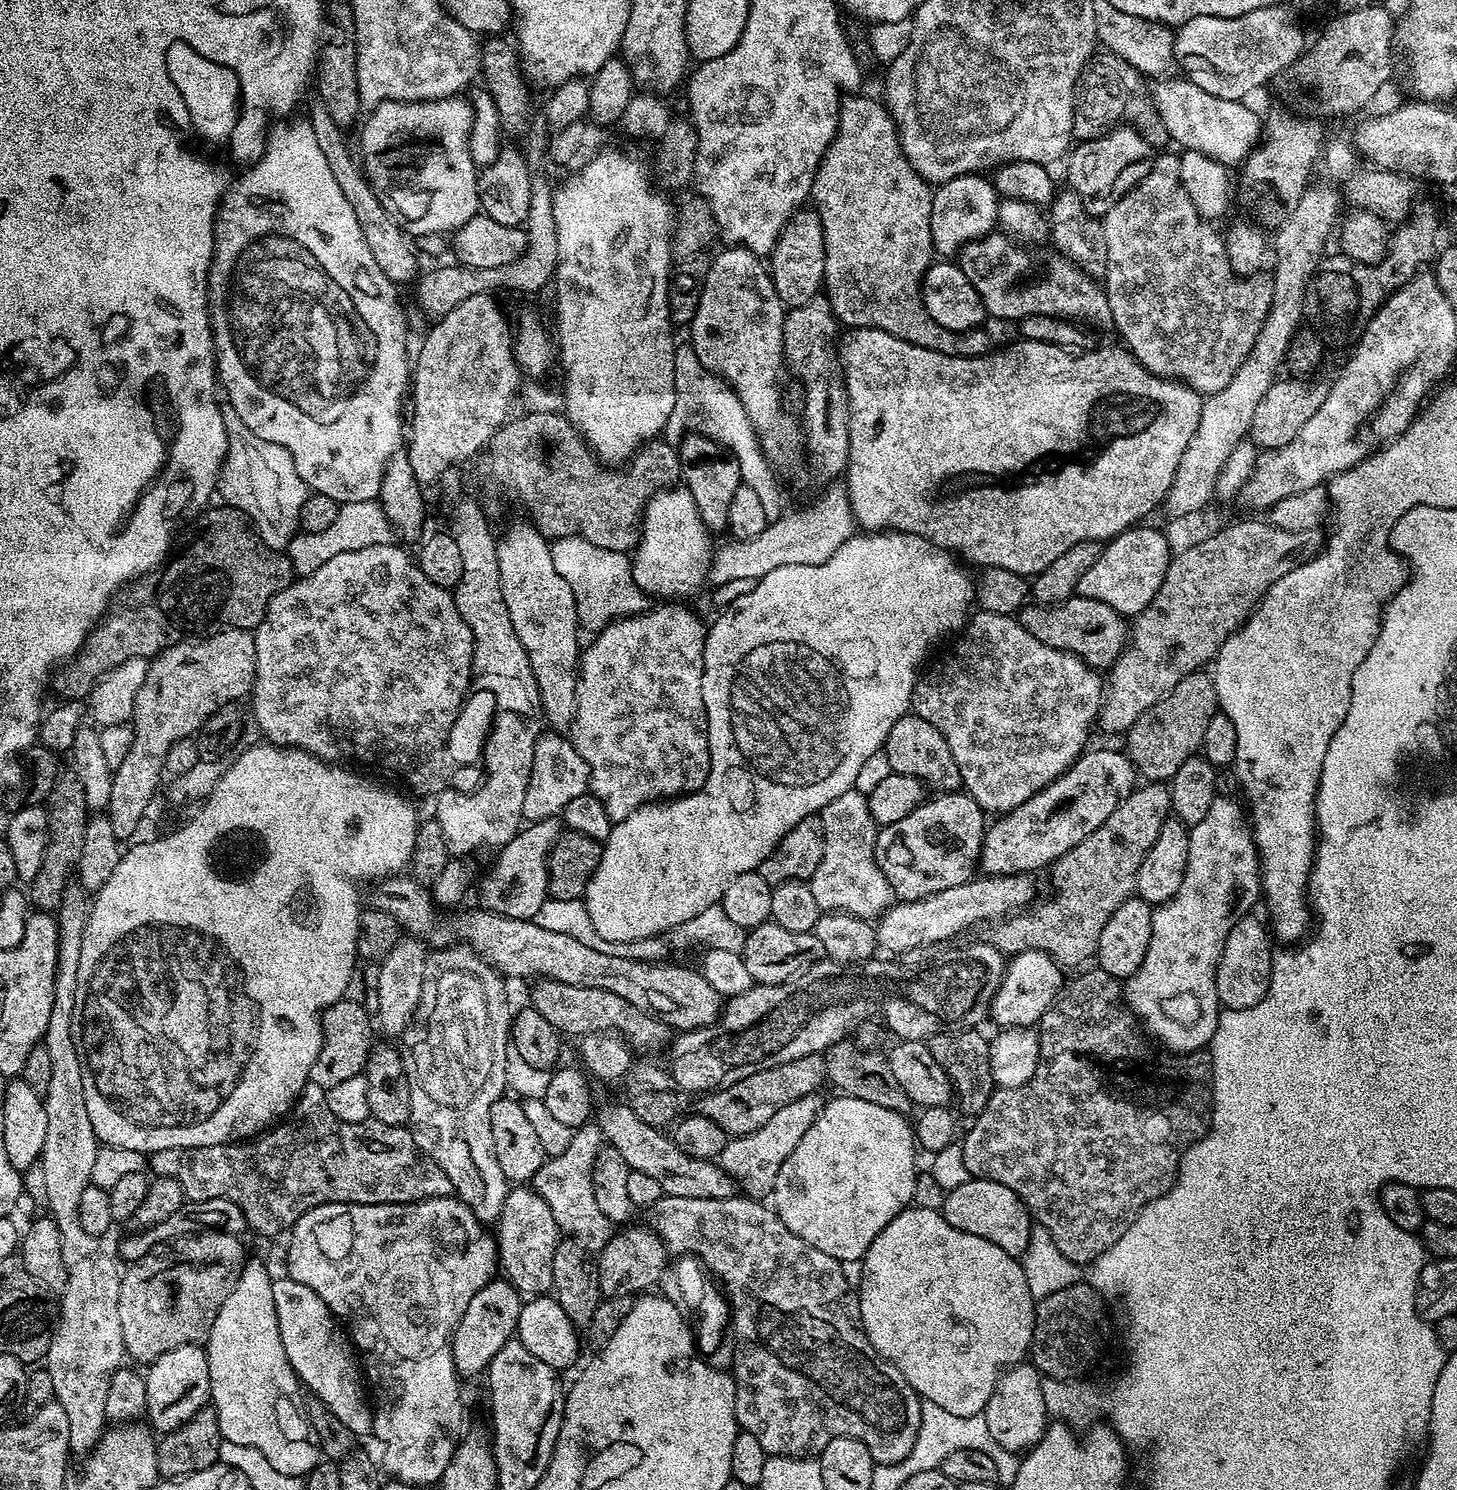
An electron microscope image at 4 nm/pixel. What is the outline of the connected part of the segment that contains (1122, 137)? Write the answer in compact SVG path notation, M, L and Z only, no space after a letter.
M1130 126L1113 128L1097 139L1079 141L1067 157L1067 187L1085 201L1093 215L1102 216L1149 172L1150 151L1151 145Z

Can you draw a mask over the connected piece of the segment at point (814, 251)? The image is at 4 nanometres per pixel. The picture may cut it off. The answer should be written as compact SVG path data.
M815 210L795 212L786 222L770 257L770 275L785 309L804 306L821 295L824 286L824 239L820 215Z

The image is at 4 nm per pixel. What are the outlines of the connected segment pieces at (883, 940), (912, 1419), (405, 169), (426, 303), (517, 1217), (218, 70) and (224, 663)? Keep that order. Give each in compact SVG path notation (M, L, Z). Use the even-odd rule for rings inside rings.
M990 876L967 880L962 886L950 886L938 894L930 894L921 900L905 900L893 903L892 907L879 917L875 925L876 943L881 949L889 948L892 954L909 950L912 946L927 944L943 945L943 940L952 940L959 932L972 928L975 924L987 925L989 922L1007 918L1013 913L1026 909L1033 903L1028 897L1028 881L1032 876Z
M733 1194L730 1198L719 1200L718 1198L674 1198L673 1196L663 1196L661 1200L656 1201L651 1205L652 1221L650 1227L652 1231L660 1235L660 1240L668 1249L669 1253L675 1254L677 1257L684 1255L694 1255L696 1259L704 1266L711 1275L716 1275L721 1280L723 1291L728 1297L728 1303L732 1305L732 1327L731 1335L734 1337L734 1354L732 1355L731 1373L736 1382L736 1423L743 1431L754 1434L754 1438L758 1438L758 1442L762 1446L762 1450L766 1450L769 1456L802 1456L805 1458L811 1457L813 1454L819 1454L826 1444L834 1438L858 1438L858 1442L866 1442L866 1446L870 1450L872 1459L877 1464L897 1464L902 1462L902 1458L906 1458L906 1454L910 1454L910 1450L914 1450L914 1442L918 1438L918 1430L920 1429L920 1406L921 1398L910 1386L910 1382L906 1382L906 1378L902 1378L902 1374L898 1374L898 1370L890 1362L886 1362L886 1358L882 1358L878 1354L878 1350L874 1350L874 1346L870 1346L868 1335L864 1333L864 1327L860 1321L860 1298L857 1289L850 1283L846 1282L846 1274L842 1274L842 1263L839 1260L830 1258L830 1254L822 1254L822 1250L818 1250L814 1246L810 1246L810 1242L802 1242L802 1238L798 1238L798 1234L794 1234L790 1229L782 1223L780 1215L776 1213L775 1207L768 1208L756 1198L749 1198L743 1194Z
M459 95L448 96L445 100L387 100L377 104L375 108L367 113L368 120L362 128L360 136L360 150L363 156L360 156L363 170L367 177L372 178L376 193L379 195L382 204L388 214L399 225L407 235L417 236L420 234L440 233L448 234L455 232L477 215L480 210L480 192L478 169L469 152L469 132L472 129L472 106L467 99Z
M538 164L529 173L531 178L530 210L524 223L529 244L524 252L512 262L494 267L480 267L469 269L458 264L442 266L419 277L416 288L416 300L421 310L430 317L431 321L440 320L446 314L474 294L497 291L496 288L520 290L522 292L538 292L547 283L551 283L556 273L558 262L556 223L553 218L553 194L556 189L555 182L549 172Z
M524 1184L511 1187L496 1226L497 1255L505 1277L523 1295L545 1295L553 1289L554 1251L561 1239L553 1211L535 1189Z
M177 42L168 49L166 66L174 86L178 86L178 94L182 94L182 102L186 102L191 129L210 142L227 141L236 125L238 101L241 99L240 86L232 69L215 64L202 55L199 48L191 48L183 42Z
M221 627L207 634L180 638L149 663L148 676L136 695L136 711L130 721L134 748L148 760L164 760L171 747L180 739L195 737L201 726L227 704L243 701L256 681L254 635L247 628Z

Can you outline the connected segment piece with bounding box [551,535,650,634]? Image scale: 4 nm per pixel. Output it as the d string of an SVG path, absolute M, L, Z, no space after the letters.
M576 535L553 539L551 545L554 570L558 570L558 574L562 574L562 578L566 580L574 594L576 617L580 619L580 627L585 633L601 632L606 625L611 624L614 620L622 620L626 616L639 616L641 612L648 611L650 596L635 584L632 577L632 561L625 553L604 550L599 546L594 546L586 538Z

